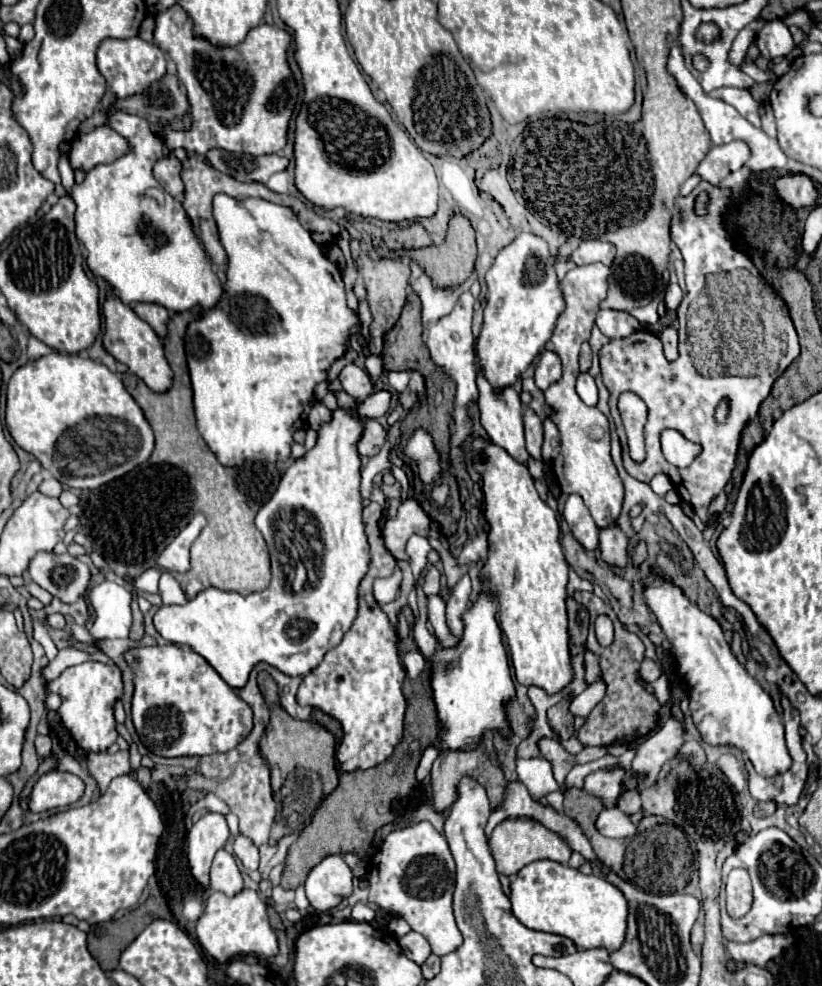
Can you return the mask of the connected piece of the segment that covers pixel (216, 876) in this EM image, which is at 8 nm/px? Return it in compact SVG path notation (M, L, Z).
M220 850L214 858L212 872L210 872L210 884L212 884L212 890L224 892L226 896L234 896L244 888L244 880L236 866L236 860L226 850Z

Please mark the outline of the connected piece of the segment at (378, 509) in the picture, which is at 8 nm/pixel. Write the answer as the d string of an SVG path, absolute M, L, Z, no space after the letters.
M370 502L364 506L362 522L366 528L370 544L370 568L358 588L358 616L352 622L350 630L344 634L342 642L330 650L322 664L304 676L298 688L298 704L314 706L330 714L342 724L344 738L336 752L336 760L344 772L368 770L382 764L402 740L402 722L406 710L406 698L402 694L404 668L398 658L396 636L388 622L388 616L382 612L378 602L372 596L374 578L392 576L396 560L386 550L378 520L382 516L382 506Z

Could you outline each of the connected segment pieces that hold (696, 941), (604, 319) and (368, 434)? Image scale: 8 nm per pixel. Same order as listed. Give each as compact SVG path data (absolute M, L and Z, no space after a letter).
M702 916L700 920L694 924L692 928L692 948L696 954L700 954L700 946L702 946L702 938L704 938L704 922L702 922Z
M600 310L596 316L596 326L608 338L624 338L640 328L640 322L628 314L618 310Z
M366 418L364 422L364 430L362 436L358 440L358 454L362 456L376 456L380 452L380 446L386 440L386 430L374 420L374 418Z

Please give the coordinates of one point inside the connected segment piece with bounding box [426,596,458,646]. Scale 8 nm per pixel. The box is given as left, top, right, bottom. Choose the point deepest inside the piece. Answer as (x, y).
(435, 604)

